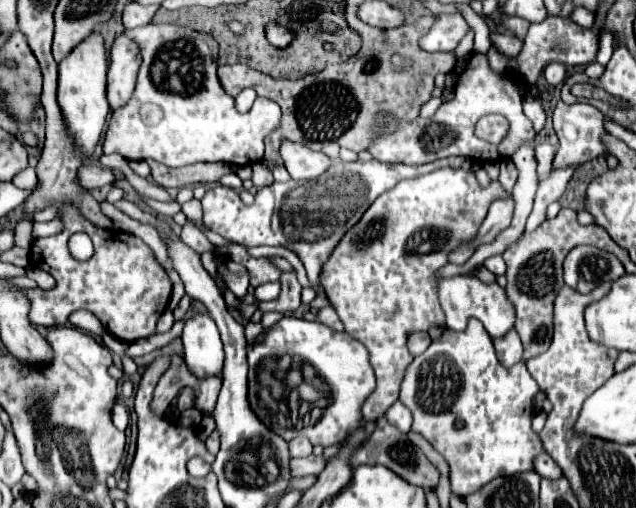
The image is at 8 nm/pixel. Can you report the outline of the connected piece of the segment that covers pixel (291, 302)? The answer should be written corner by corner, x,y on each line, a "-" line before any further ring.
295,270
291,272
283,272
281,278
279,278
279,284
281,284
281,294
275,298
275,300
269,300
269,302
259,302
259,308
263,312
271,312
271,310
277,310
281,314
291,314
299,308
301,304
301,284
297,282
297,274

